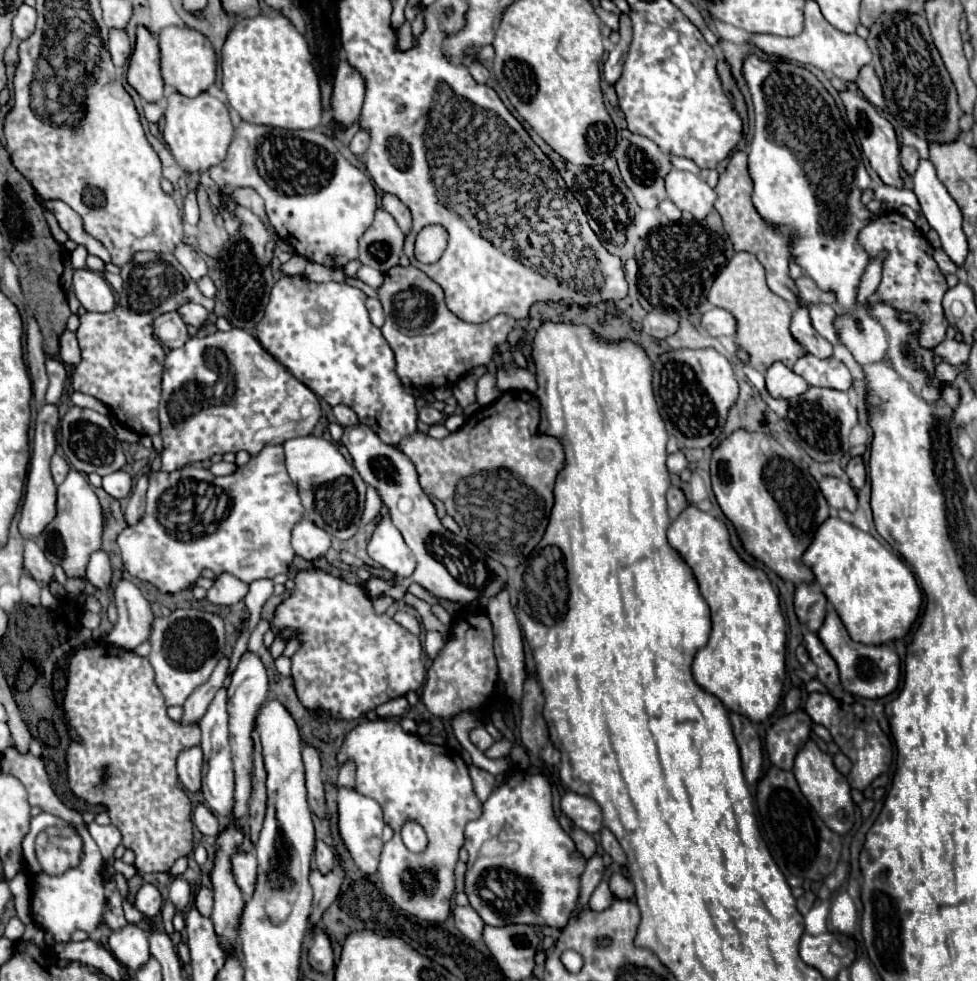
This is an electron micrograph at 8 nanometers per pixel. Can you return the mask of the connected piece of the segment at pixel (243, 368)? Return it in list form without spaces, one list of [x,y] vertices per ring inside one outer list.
[[[231,328],[229,332],[215,332],[205,338],[189,338],[181,348],[169,350],[163,368],[163,388],[159,402],[161,420],[161,470],[173,472],[193,462],[209,460],[213,454],[249,452],[257,456],[265,446],[283,444],[289,438],[309,436],[315,428],[321,406],[317,396],[285,370],[249,332]]]

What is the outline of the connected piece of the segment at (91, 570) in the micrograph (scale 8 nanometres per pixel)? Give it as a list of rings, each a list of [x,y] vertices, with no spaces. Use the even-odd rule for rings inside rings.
[[[97,550],[91,554],[89,564],[87,564],[87,580],[101,590],[109,586],[111,566],[109,566],[109,556],[105,550]]]

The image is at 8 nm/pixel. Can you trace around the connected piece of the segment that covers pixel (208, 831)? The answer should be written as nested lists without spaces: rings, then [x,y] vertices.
[[[199,804],[193,810],[193,824],[197,826],[197,830],[203,836],[217,836],[219,834],[219,820],[217,820],[217,816],[209,808],[205,808],[203,804]]]

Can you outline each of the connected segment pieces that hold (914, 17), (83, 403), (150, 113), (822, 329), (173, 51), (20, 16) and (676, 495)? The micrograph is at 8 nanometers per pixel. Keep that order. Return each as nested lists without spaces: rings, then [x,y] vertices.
[[[879,14],[869,28],[867,46],[873,52],[871,66],[875,68],[887,104],[887,114],[895,126],[911,130],[929,144],[949,144],[959,138],[961,108],[957,102],[955,84],[933,44],[927,18],[923,14]]]
[[[73,392],[71,400],[73,400],[73,404],[75,404],[75,406],[79,406],[79,408],[91,408],[91,410],[97,410],[99,414],[109,414],[109,408],[107,408],[103,402],[99,402],[97,398],[89,396],[89,394]]]
[[[149,102],[147,106],[143,106],[143,112],[149,122],[159,122],[163,116],[163,106],[159,102]]]
[[[821,304],[821,306],[809,306],[811,310],[811,320],[815,330],[827,338],[831,344],[841,344],[837,342],[837,330],[833,330],[833,318],[837,318],[837,312],[833,306]]]
[[[169,26],[163,28],[159,34],[159,48],[161,48],[161,76],[167,86],[173,86],[179,94],[187,98],[195,98],[197,94],[209,90],[215,82],[215,52],[211,42],[191,30],[191,28],[177,28]]]
[[[23,4],[19,10],[17,10],[17,16],[13,18],[13,34],[19,38],[19,40],[25,40],[33,34],[35,30],[35,20],[37,20],[37,14],[35,14],[35,8]]]
[[[671,486],[671,488],[667,490],[667,506],[669,506],[669,518],[675,520],[677,514],[681,514],[681,510],[685,510],[685,506],[689,506],[689,500],[687,500],[687,496],[683,494],[681,488]]]

